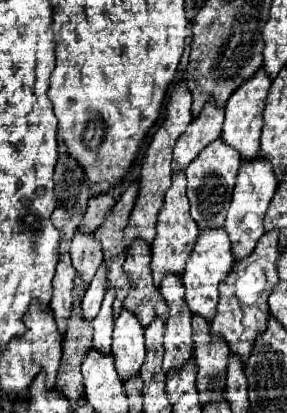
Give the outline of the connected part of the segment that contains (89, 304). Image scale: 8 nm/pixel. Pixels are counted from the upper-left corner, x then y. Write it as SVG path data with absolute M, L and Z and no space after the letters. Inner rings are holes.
M101 264L89 290L85 292L85 296L81 300L81 318L85 318L85 320L93 320L99 314L99 308L101 308L101 302L105 296L105 274L107 274L105 264Z

